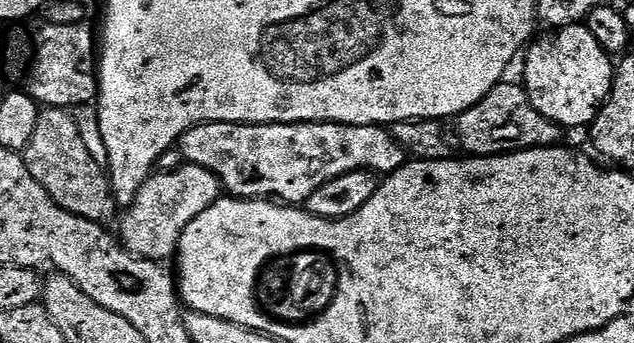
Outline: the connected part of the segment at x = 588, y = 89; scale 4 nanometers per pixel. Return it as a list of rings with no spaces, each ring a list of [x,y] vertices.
[[[585,23],[570,24],[567,28],[551,31],[543,40],[537,40],[535,39],[529,45],[528,51],[525,53],[527,56],[524,87],[526,93],[530,95],[532,106],[536,106],[536,110],[540,110],[540,114],[544,114],[544,118],[548,118],[563,130],[582,127],[585,129],[593,124],[606,99],[610,97],[610,88],[614,84],[616,71],[615,61],[609,52],[602,49],[600,42],[596,42],[596,38],[592,38]]]

